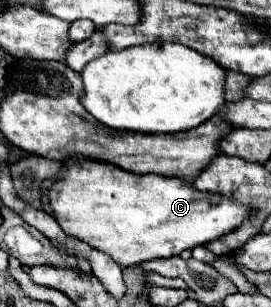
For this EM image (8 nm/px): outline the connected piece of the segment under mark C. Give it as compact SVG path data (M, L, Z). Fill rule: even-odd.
M77 157L77 161L65 161L65 173L61 173L57 181L51 181L49 189L43 189L43 211L53 215L67 235L101 249L123 267L157 257L175 257L185 249L195 249L209 241L221 239L225 233L231 233L255 213L251 207L227 199L225 195L197 191L189 181L183 179L135 175L103 161L85 161L85 157Z

